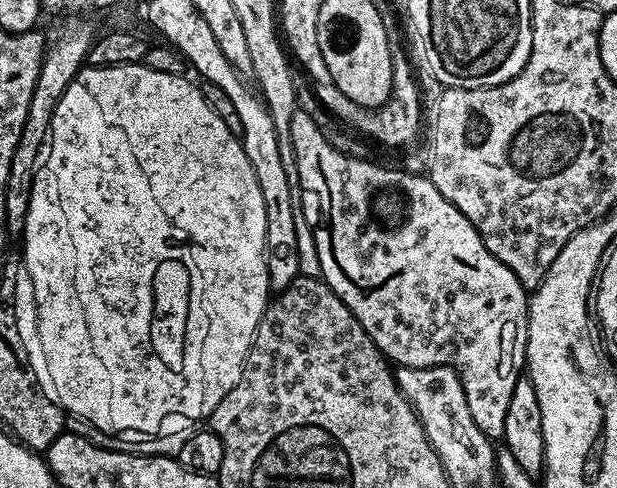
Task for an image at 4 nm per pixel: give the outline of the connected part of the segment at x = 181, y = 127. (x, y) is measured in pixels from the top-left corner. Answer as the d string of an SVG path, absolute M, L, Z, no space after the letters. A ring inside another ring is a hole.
M133 62L127 66L92 66L87 65L79 70L78 74L68 84L68 88L60 96L60 100L54 109L54 115L50 121L50 141L44 154L44 161L39 165L38 175L34 177L32 184L32 200L28 204L28 216L26 226L20 235L22 250L21 259L29 259L30 273L34 274L34 286L38 286L38 303L42 306L42 330L40 336L42 343L46 345L46 354L50 362L48 369L53 377L53 382L58 382L58 395L56 401L63 411L69 412L77 418L88 420L96 424L96 428L109 430L116 434L133 432L146 435L146 450L144 455L154 456L154 446L162 446L162 438L178 438L178 446L188 440L194 434L192 421L202 418L209 419L210 413L232 392L236 380L240 380L242 366L246 363L246 357L250 351L250 345L254 342L254 333L260 324L263 312L272 298L270 281L268 280L268 264L266 263L266 217L264 216L264 192L260 192L260 183L256 180L256 172L252 172L252 164L248 164L248 156L242 147L239 135L232 133L228 124L220 120L220 116L204 100L201 89L186 79L182 74L169 74L168 72L156 72L145 64Z

